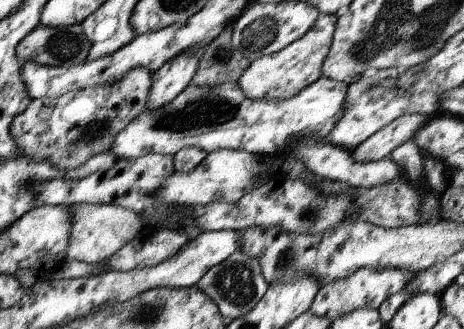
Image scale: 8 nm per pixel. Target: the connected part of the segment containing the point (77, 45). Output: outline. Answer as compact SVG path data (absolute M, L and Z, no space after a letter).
M37 25L16 46L18 58L48 67L72 67L86 61L89 39L81 25L48 27Z

